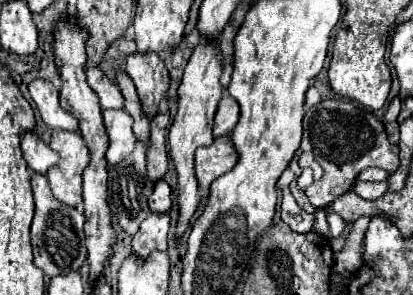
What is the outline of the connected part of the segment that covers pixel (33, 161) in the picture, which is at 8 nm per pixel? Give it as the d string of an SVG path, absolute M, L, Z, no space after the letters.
M34 130L22 132L20 142L22 142L24 160L34 172L46 174L46 170L58 162L58 154L54 150L50 150L48 144L44 144L42 138Z

